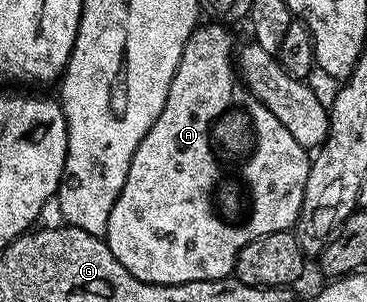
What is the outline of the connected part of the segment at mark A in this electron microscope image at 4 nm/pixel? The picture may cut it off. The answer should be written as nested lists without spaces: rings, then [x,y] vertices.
[[[223,24],[211,25],[215,26],[200,25],[185,44],[181,60],[177,64],[177,72],[169,84],[165,108],[161,108],[161,116],[157,116],[153,128],[149,128],[141,144],[137,144],[137,152],[133,152],[133,160],[129,164],[129,176],[125,176],[125,188],[121,188],[113,204],[113,212],[109,212],[109,224],[105,235],[109,252],[113,252],[113,256],[121,260],[121,264],[125,264],[125,268],[129,268],[129,272],[133,272],[137,280],[149,284],[185,284],[193,280],[217,280],[228,277],[234,271],[237,256],[241,248],[245,248],[245,244],[257,240],[257,236],[291,230],[294,227],[299,221],[305,196],[305,180],[309,180],[311,158],[308,147],[297,144],[297,140],[289,136],[285,124],[281,124],[281,120],[277,120],[277,116],[273,116],[273,112],[269,112],[269,108],[265,108],[265,104],[254,98],[251,91],[243,85],[237,73],[236,59],[233,57],[237,50],[237,42],[231,39],[231,34],[227,31],[230,29]]]

